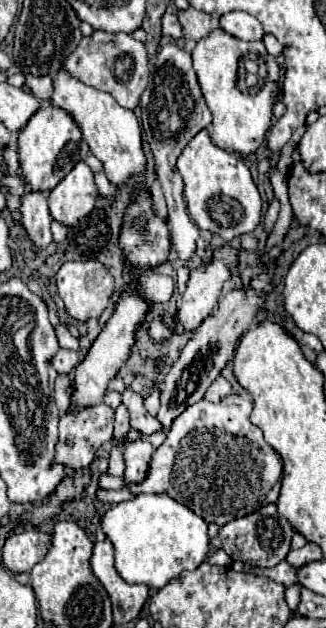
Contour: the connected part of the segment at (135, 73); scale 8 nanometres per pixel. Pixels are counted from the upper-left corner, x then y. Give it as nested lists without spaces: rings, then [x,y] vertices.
[[[94,30],[92,36],[86,36],[80,40],[78,48],[66,58],[64,68],[82,80],[88,86],[100,88],[110,92],[120,106],[134,110],[140,102],[140,96],[148,84],[148,56],[146,46],[138,40],[134,40],[126,32],[106,32],[106,30]]]

